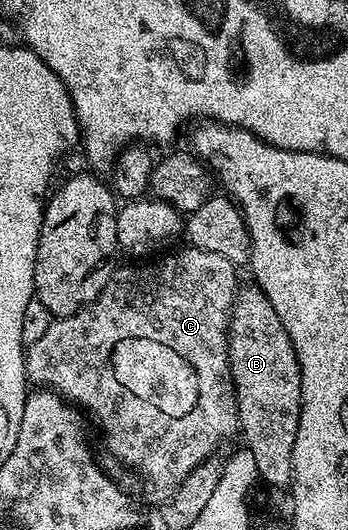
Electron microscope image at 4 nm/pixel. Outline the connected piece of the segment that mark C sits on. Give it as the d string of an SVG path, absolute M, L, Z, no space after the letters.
M185 246L182 252L175 251L170 251L152 262L138 263L141 264L138 268L114 267L107 286L103 286L103 290L89 305L80 308L73 316L58 316L49 322L46 332L41 334L38 341L28 345L25 354L25 374L30 385L41 390L52 389L70 404L84 409L91 420L93 415L94 422L101 427L101 436L105 439L105 452L109 455L100 457L99 460L105 473L130 496L157 506L164 505L179 490L183 480L203 461L210 459L216 453L213 451L224 440L231 439L239 432L237 395L229 365L229 314L233 311L233 301L236 300L239 291L238 265L223 258L223 254L215 254L211 250Z

